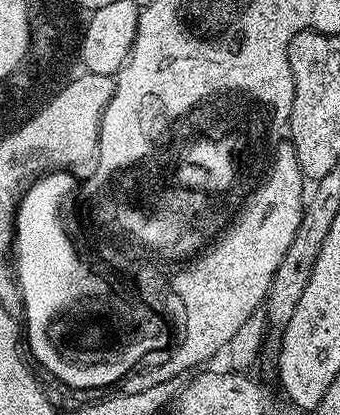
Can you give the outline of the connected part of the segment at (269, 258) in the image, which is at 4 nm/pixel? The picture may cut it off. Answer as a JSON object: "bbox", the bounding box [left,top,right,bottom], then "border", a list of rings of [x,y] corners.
{"bbox":[149,141,307,382],"border":[[[292,141],[278,142],[269,173],[244,203],[232,225],[218,237],[213,253],[179,279],[178,293],[185,299],[189,317],[187,341],[165,370],[157,370],[149,382],[171,382],[180,379],[180,374],[188,375],[201,368],[196,366],[203,365],[208,358],[228,347],[231,336],[239,332],[251,312],[262,309],[269,297],[271,280],[279,264],[283,264],[283,256],[287,256],[287,248],[305,211],[305,185],[307,179],[299,168]]]}

